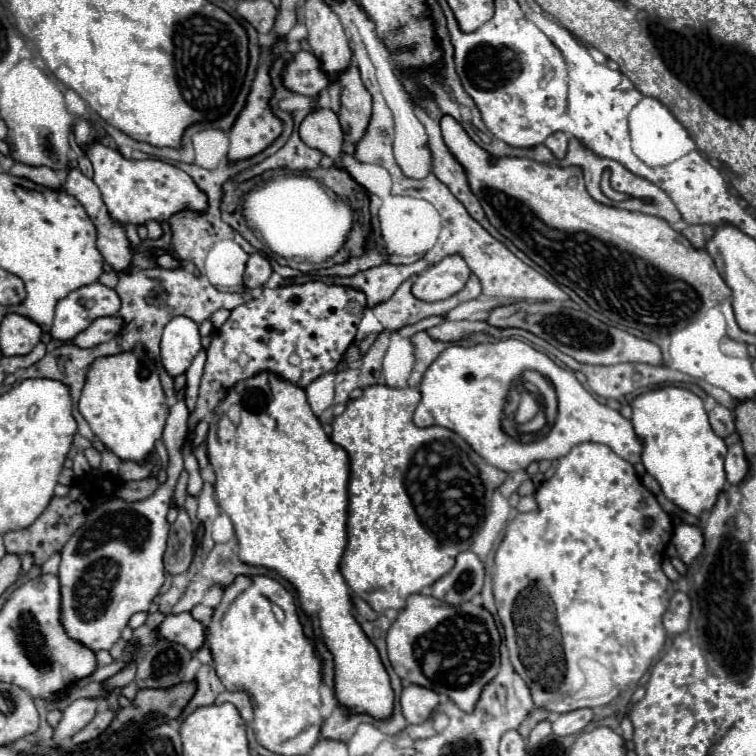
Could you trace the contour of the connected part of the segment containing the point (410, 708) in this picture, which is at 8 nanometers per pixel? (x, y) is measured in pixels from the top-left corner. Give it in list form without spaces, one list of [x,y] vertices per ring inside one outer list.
[[[405,685],[401,691],[401,711],[407,723],[423,723],[431,717],[433,709],[439,705],[439,695],[421,685]]]

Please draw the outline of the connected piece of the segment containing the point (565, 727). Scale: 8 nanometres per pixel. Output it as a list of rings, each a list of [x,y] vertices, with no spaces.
[[[575,709],[569,713],[561,713],[559,719],[553,723],[553,733],[555,735],[575,735],[583,731],[591,719],[593,719],[591,709]]]

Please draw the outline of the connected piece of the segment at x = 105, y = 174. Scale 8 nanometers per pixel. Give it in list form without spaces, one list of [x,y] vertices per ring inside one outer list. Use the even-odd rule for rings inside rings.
[[[91,143],[91,147],[87,149],[87,157],[93,163],[95,169],[93,181],[103,195],[109,215],[123,225],[145,223],[147,219],[167,221],[173,213],[185,207],[197,211],[207,209],[205,195],[195,187],[193,179],[173,163],[161,159],[143,159],[143,161],[127,159],[119,151],[109,149],[101,143]]]

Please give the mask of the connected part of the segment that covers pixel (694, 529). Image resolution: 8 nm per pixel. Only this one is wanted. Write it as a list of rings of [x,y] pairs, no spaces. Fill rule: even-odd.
[[[677,525],[673,533],[673,545],[679,559],[689,565],[703,549],[703,529],[699,525]]]

